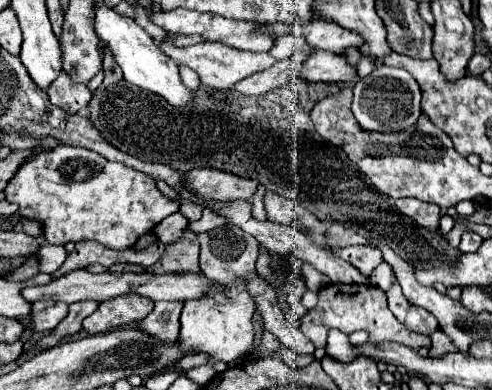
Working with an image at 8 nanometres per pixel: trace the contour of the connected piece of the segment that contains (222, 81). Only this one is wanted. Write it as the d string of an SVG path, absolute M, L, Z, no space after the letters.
M163 42L161 50L169 58L173 58L177 64L185 64L191 70L195 70L205 86L211 86L217 90L233 88L239 80L275 64L275 58L269 52L243 52L243 50L231 48L227 44L219 44L219 42L201 42L201 44L189 46L189 48L175 48L171 42Z

